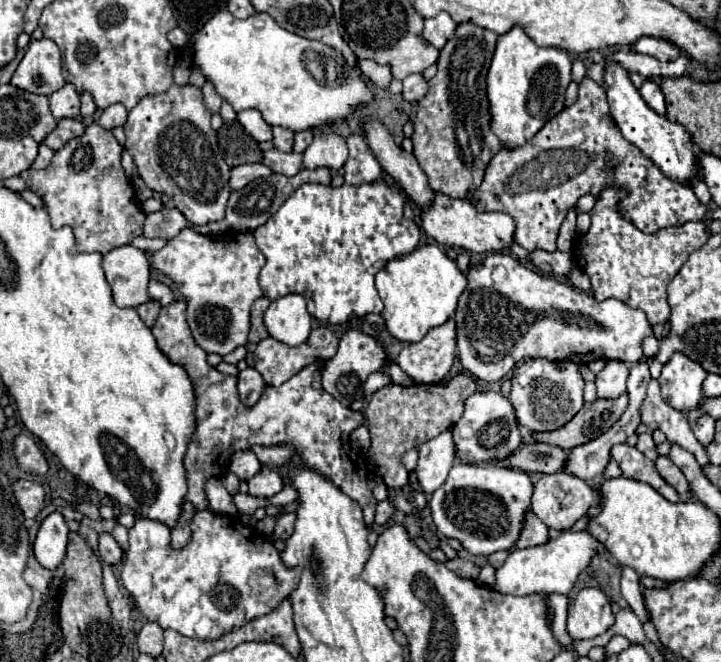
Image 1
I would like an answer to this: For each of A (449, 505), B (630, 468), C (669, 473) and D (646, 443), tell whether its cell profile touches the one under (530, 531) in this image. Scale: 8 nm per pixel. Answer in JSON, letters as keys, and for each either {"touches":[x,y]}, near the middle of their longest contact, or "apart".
{"A":{"touches":[519,528]},"B":"apart","C":"apart","D":"apart"}

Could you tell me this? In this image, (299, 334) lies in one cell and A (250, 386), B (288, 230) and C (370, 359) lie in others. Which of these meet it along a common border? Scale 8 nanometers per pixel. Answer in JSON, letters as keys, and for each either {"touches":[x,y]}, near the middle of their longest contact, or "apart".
{"A":"apart","B":{"touches":[302,297]},"C":"apart"}

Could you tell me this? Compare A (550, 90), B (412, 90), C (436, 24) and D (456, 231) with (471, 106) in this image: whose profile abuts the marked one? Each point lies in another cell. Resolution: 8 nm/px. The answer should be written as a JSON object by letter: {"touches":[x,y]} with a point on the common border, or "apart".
{"A":{"touches":[487,97]},"B":{"touches":[424,94]},"C":{"touches":[449,38]},"D":{"touches":[452,197]}}

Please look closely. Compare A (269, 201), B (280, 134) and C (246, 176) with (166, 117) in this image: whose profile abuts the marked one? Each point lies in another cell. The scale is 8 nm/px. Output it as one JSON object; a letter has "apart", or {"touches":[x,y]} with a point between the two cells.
{"A":{"touches":[216,220]},"B":"apart","C":{"touches":[228,180]}}

